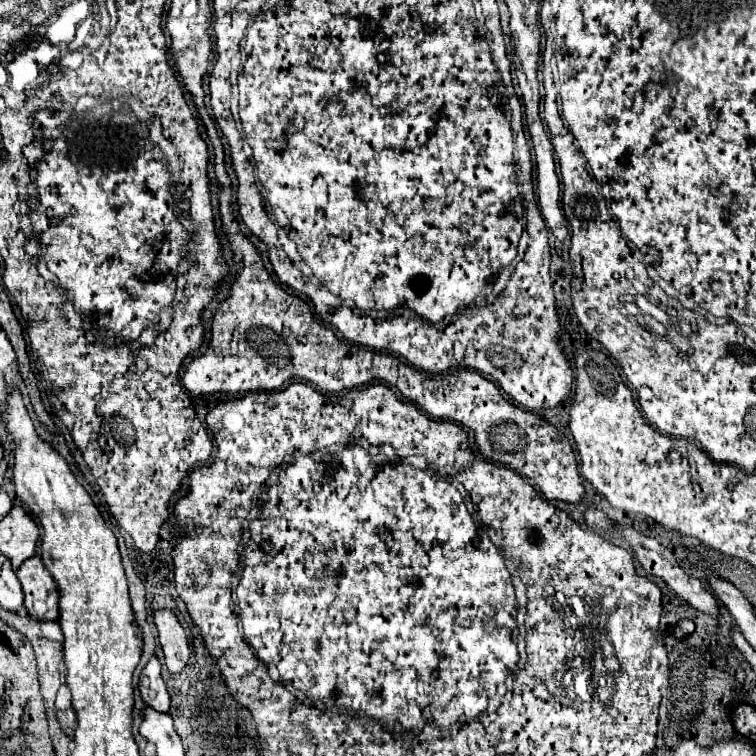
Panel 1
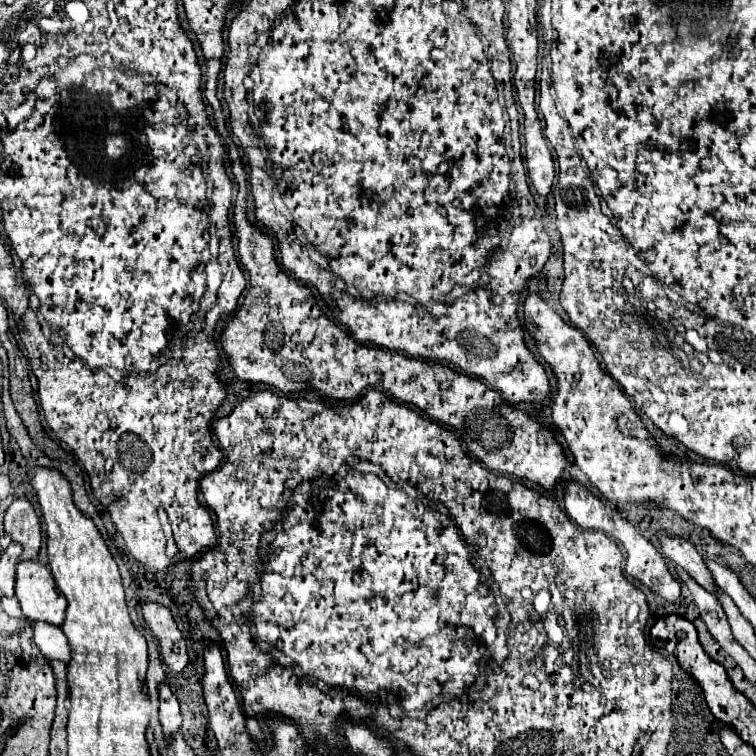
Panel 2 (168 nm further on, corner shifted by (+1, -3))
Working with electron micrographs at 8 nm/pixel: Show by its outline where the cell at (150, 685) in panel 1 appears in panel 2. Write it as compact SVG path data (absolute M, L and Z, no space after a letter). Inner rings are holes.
M167 684L159 686L159 722L161 722L163 734L167 738L171 738L175 732L179 732L181 722L183 722L179 702Z

